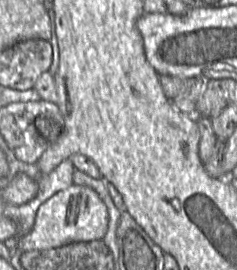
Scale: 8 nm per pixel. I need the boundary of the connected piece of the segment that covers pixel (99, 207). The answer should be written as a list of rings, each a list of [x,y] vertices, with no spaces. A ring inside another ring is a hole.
[[[73,184],[53,195],[39,207],[32,230],[17,238],[16,247],[22,252],[29,252],[58,248],[76,242],[103,240],[108,223],[107,207],[97,192],[89,187]]]

